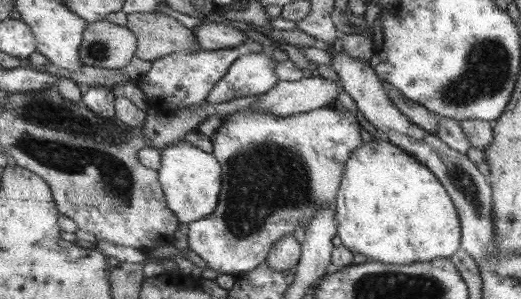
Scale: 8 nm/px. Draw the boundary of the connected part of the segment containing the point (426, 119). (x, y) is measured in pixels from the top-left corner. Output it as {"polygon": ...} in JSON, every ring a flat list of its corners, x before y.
{"polygon":[[382,80,389,96,395,101,395,104,415,123,417,126,428,130,433,134,438,134,440,129,440,116,431,112,426,106,409,100,403,96,400,90,397,90,392,84]]}

